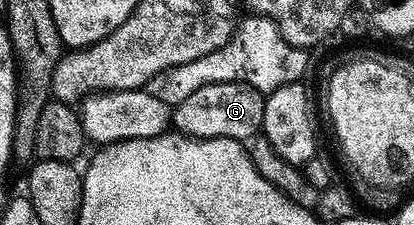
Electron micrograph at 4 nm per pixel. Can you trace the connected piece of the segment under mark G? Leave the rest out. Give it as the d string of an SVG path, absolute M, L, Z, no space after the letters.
M246 83L204 85L204 89L196 89L196 93L192 93L192 97L184 97L184 101L177 104L172 113L172 127L175 132L197 139L236 139L244 141L248 137L261 132L265 104L266 95Z

